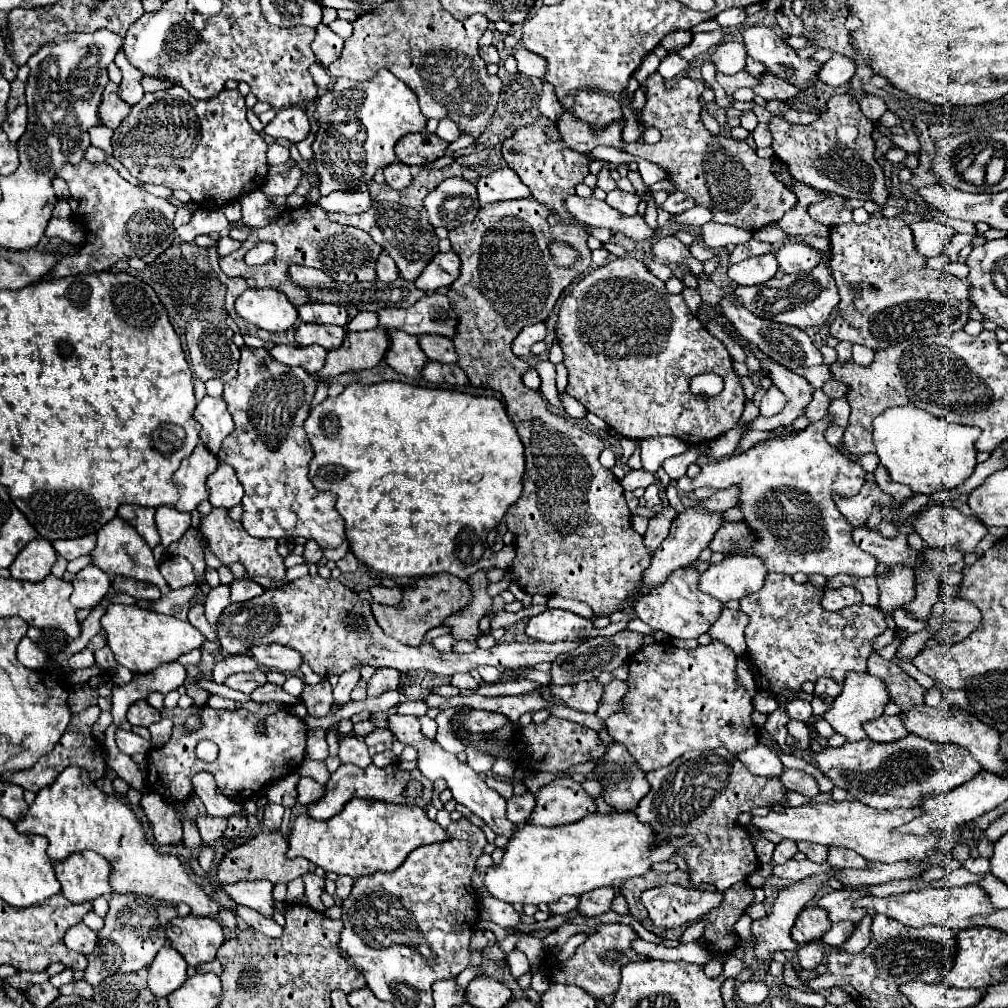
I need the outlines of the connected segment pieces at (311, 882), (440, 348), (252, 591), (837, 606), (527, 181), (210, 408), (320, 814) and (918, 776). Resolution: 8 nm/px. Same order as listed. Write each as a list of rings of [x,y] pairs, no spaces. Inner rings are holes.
[[[308,873],[302,877],[304,885],[306,885],[306,897],[308,903],[314,911],[322,911],[322,903],[320,903],[320,893],[324,891],[324,877],[318,877],[316,873]]]
[[[420,335],[418,341],[430,361],[456,363],[456,351],[454,351],[452,339],[442,337],[442,335]]]
[[[236,579],[232,585],[232,595],[230,595],[230,601],[232,603],[240,603],[240,601],[248,601],[248,599],[254,599],[258,595],[264,593],[264,587],[258,585],[256,581],[252,579]]]
[[[838,587],[838,589],[824,589],[822,607],[826,611],[840,611],[852,603],[860,603],[862,595],[854,587]]]
[[[540,115],[538,119],[534,119],[532,125],[520,127],[516,129],[508,139],[504,139],[502,143],[502,159],[506,161],[506,165],[520,177],[520,181],[530,189],[530,193],[544,205],[548,205],[550,209],[556,211],[556,215],[548,217],[548,223],[554,225],[556,221],[564,221],[564,223],[578,223],[566,209],[564,209],[564,199],[568,195],[574,193],[574,187],[578,183],[584,181],[584,177],[588,175],[588,165],[592,161],[592,157],[588,153],[578,153],[572,151],[564,141],[552,141],[546,135],[546,127],[556,127],[556,121],[546,119],[544,115]]]
[[[206,395],[196,405],[194,417],[202,425],[202,429],[200,429],[200,441],[204,443],[204,447],[208,447],[208,451],[212,451],[212,455],[218,457],[222,441],[234,429],[234,421],[232,421],[232,415],[226,409],[224,399],[214,399],[214,397]]]
[[[340,765],[332,777],[328,779],[326,783],[326,795],[318,801],[318,803],[312,803],[308,805],[308,813],[318,819],[318,821],[326,821],[330,817],[334,817],[336,813],[340,813],[340,809],[352,799],[352,797],[360,797],[360,799],[378,799],[378,801],[386,801],[386,803],[410,803],[410,805],[418,805],[422,809],[426,809],[432,801],[432,783],[428,783],[428,779],[424,779],[424,775],[420,775],[418,769],[414,771],[404,771],[400,769],[398,765],[388,765],[388,767],[376,767],[376,765],[370,765],[370,767],[356,767],[356,765]],[[410,779],[418,779],[422,785],[424,785],[424,793],[420,799],[406,799],[402,797],[402,791],[406,787],[406,783]]]
[[[906,735],[896,743],[876,743],[872,739],[860,739],[856,743],[844,743],[842,747],[824,747],[818,753],[810,753],[812,763],[834,783],[834,787],[842,787],[848,791],[850,799],[858,799],[864,805],[870,805],[878,811],[882,809],[912,809],[920,807],[928,795],[946,793],[966,781],[970,781],[982,767],[972,755],[960,745],[944,745],[936,741],[928,741],[916,735]]]

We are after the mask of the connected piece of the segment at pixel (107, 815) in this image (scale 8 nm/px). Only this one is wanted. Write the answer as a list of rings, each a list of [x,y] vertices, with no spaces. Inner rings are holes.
[[[66,767],[50,787],[44,787],[28,813],[16,823],[22,833],[42,835],[48,839],[48,857],[64,861],[68,855],[84,849],[100,853],[112,867],[110,885],[116,893],[136,893],[160,899],[164,903],[186,903],[196,917],[216,917],[222,907],[196,881],[190,879],[186,867],[170,853],[158,853],[146,839],[144,827],[132,809],[116,795],[106,795],[90,779],[82,767]]]

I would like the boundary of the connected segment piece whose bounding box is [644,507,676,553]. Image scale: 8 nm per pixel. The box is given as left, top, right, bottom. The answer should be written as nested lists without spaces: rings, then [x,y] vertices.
[[[668,507],[660,515],[656,515],[656,517],[650,519],[648,531],[644,533],[644,545],[648,547],[648,551],[654,553],[656,547],[664,541],[664,537],[668,535],[668,529],[670,529],[670,523],[672,523],[674,517],[676,517],[676,511]]]

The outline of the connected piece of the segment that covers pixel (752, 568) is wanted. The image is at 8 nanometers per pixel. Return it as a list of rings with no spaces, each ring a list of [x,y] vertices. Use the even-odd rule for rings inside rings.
[[[730,555],[724,561],[710,565],[700,577],[700,591],[720,599],[742,599],[760,591],[768,571],[756,555]]]

